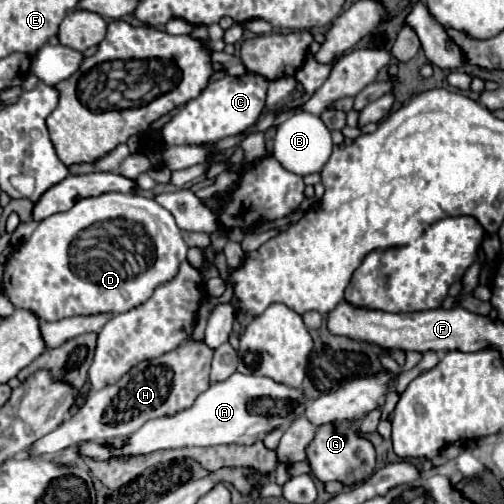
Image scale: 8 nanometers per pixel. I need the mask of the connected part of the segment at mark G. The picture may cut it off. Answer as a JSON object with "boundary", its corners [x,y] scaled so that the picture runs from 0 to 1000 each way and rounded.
{"boundary":[[[645,839],[641,847],[629,847],[621,875],[609,883],[609,919],[617,927],[617,938],[649,958],[649,954],[677,954],[681,962],[696,966],[704,958],[716,958],[728,950],[744,931],[744,887],[740,879],[720,867],[712,855],[704,855],[692,839]]]}

